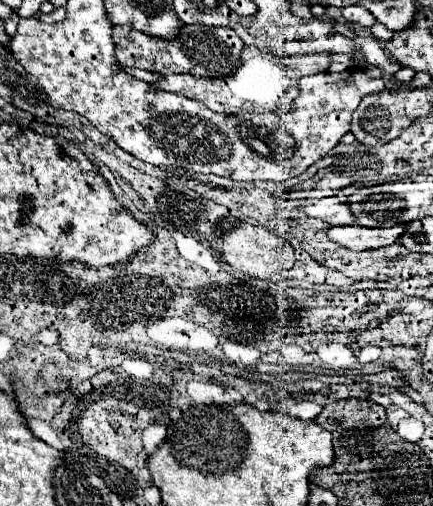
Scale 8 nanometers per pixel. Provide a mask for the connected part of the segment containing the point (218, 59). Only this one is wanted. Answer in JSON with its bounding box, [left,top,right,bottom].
[117,25,243,77]

